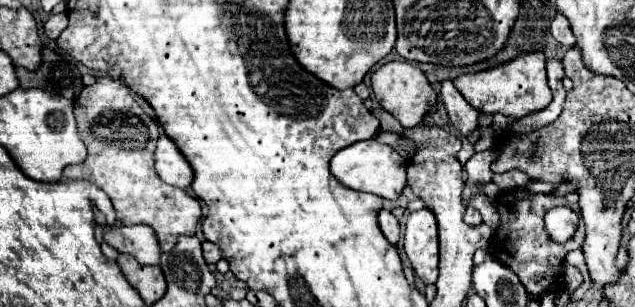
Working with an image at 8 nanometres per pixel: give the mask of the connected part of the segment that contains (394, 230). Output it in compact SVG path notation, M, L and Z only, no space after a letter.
M380 210L378 214L378 224L380 224L380 230L382 234L386 236L386 240L390 244L396 244L398 238L400 238L400 224L396 220L396 216L390 212L390 210Z

